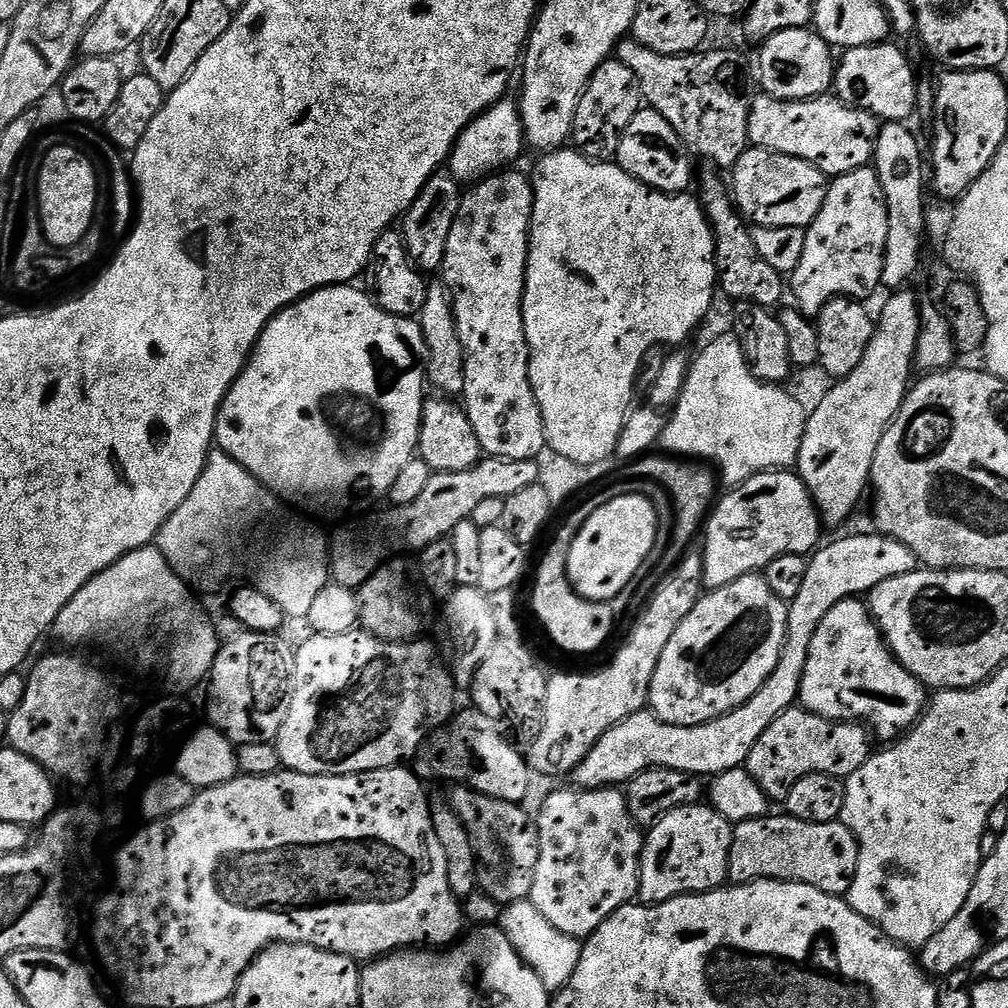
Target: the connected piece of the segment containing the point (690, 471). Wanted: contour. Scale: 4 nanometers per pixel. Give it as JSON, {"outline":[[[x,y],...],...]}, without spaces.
{"outline":[[[644,454],[639,458],[633,459],[632,464],[628,468],[628,472],[632,476],[641,476],[644,480],[657,480],[666,491],[672,495],[672,504],[676,507],[676,525],[672,528],[672,544],[668,544],[663,549],[663,556],[677,556],[679,560],[683,560],[689,555],[692,539],[701,535],[702,529],[705,527],[706,521],[718,500],[718,491],[716,492],[716,480],[718,484],[718,476],[711,467],[705,466],[700,462],[693,462],[688,458],[677,458],[672,454],[663,454],[664,456],[652,456],[656,454]]]}

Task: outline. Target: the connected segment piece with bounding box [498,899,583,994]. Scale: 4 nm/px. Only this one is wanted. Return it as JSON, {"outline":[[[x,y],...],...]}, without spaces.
{"outline":[[[531,899],[516,900],[507,905],[498,921],[500,931],[510,938],[514,950],[538,974],[540,981],[548,987],[549,993],[556,994],[567,988],[570,978],[578,970],[581,961],[583,945],[570,934],[562,934],[548,919],[542,915],[538,906],[532,904]]]}

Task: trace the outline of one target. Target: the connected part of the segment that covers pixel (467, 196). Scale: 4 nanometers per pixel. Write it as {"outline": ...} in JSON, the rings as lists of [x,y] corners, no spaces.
{"outline":[[[501,170],[485,177],[479,183],[471,185],[461,195],[458,206],[458,218],[454,218],[454,227],[450,229],[450,238],[446,238],[446,258],[442,269],[443,283],[454,286],[454,303],[456,305],[456,325],[460,341],[464,347],[466,358],[466,386],[462,393],[462,407],[470,418],[470,426],[474,426],[474,434],[478,434],[481,449],[488,456],[501,456],[511,460],[536,460],[540,451],[545,451],[548,439],[542,422],[542,410],[534,398],[534,390],[530,382],[530,366],[528,365],[528,343],[524,329],[524,279],[528,265],[528,236],[532,233],[532,182],[527,175],[523,176],[514,170]]]}

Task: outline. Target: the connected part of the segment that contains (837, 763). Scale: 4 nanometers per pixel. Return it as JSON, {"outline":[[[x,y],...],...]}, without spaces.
{"outline":[[[793,706],[766,726],[766,734],[762,734],[762,738],[754,742],[754,750],[750,750],[746,767],[767,793],[769,801],[776,802],[783,801],[790,786],[794,786],[798,778],[806,778],[806,774],[821,772],[847,778],[867,762],[873,751],[873,737],[863,723],[827,720],[807,712],[803,706]]]}

